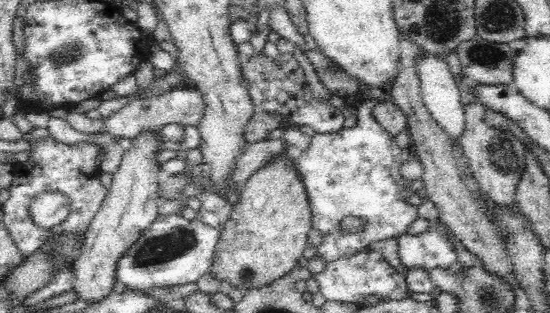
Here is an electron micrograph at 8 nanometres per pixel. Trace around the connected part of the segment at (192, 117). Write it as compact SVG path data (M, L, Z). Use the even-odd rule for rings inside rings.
M191 86L184 88L172 88L171 90L159 93L158 95L139 97L118 111L112 113L110 117L93 120L85 114L70 111L66 120L76 131L82 133L105 133L110 137L130 138L136 137L144 128L157 128L158 126L168 125L168 123L179 123L183 126L194 126L198 123L204 111L204 100L201 95Z

